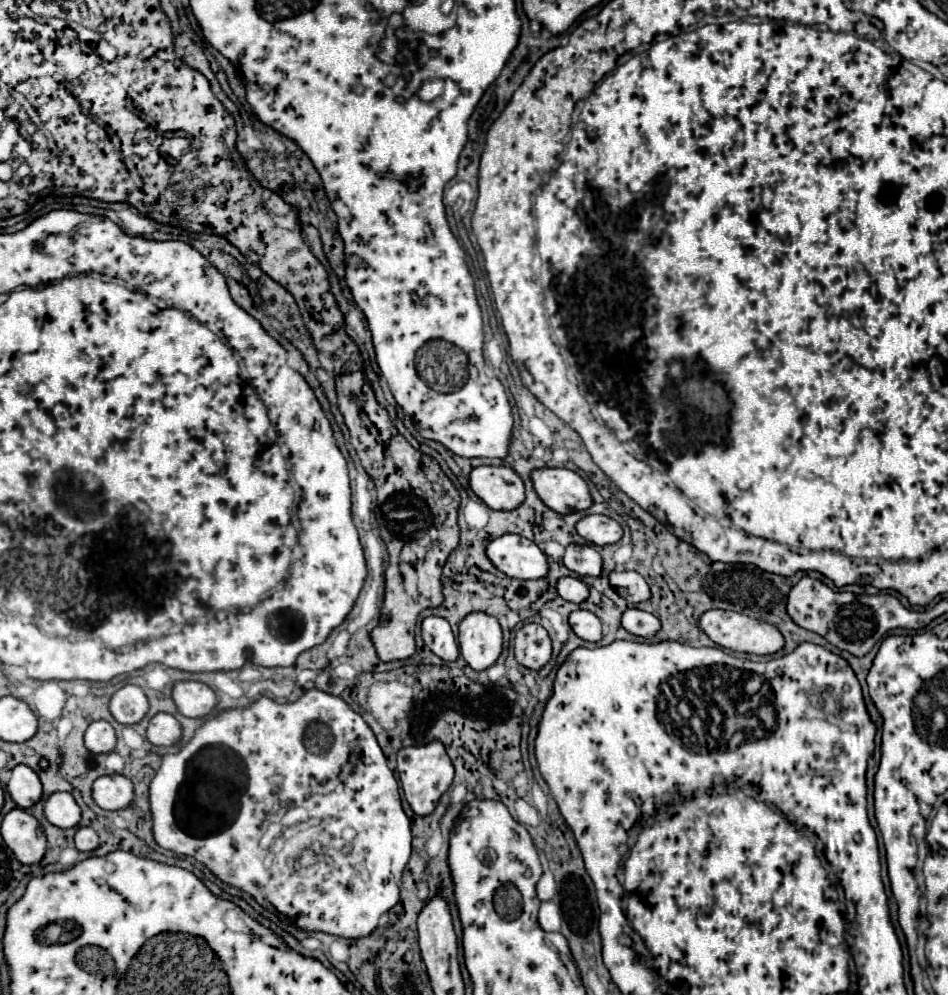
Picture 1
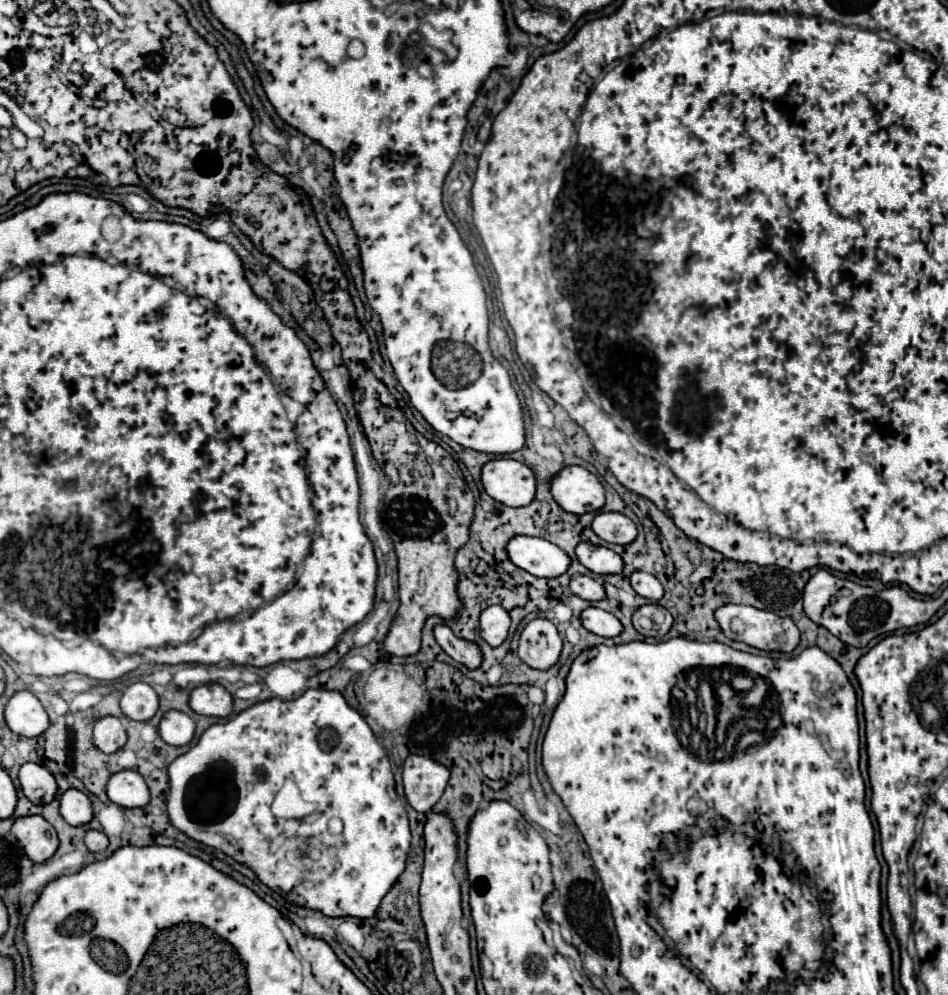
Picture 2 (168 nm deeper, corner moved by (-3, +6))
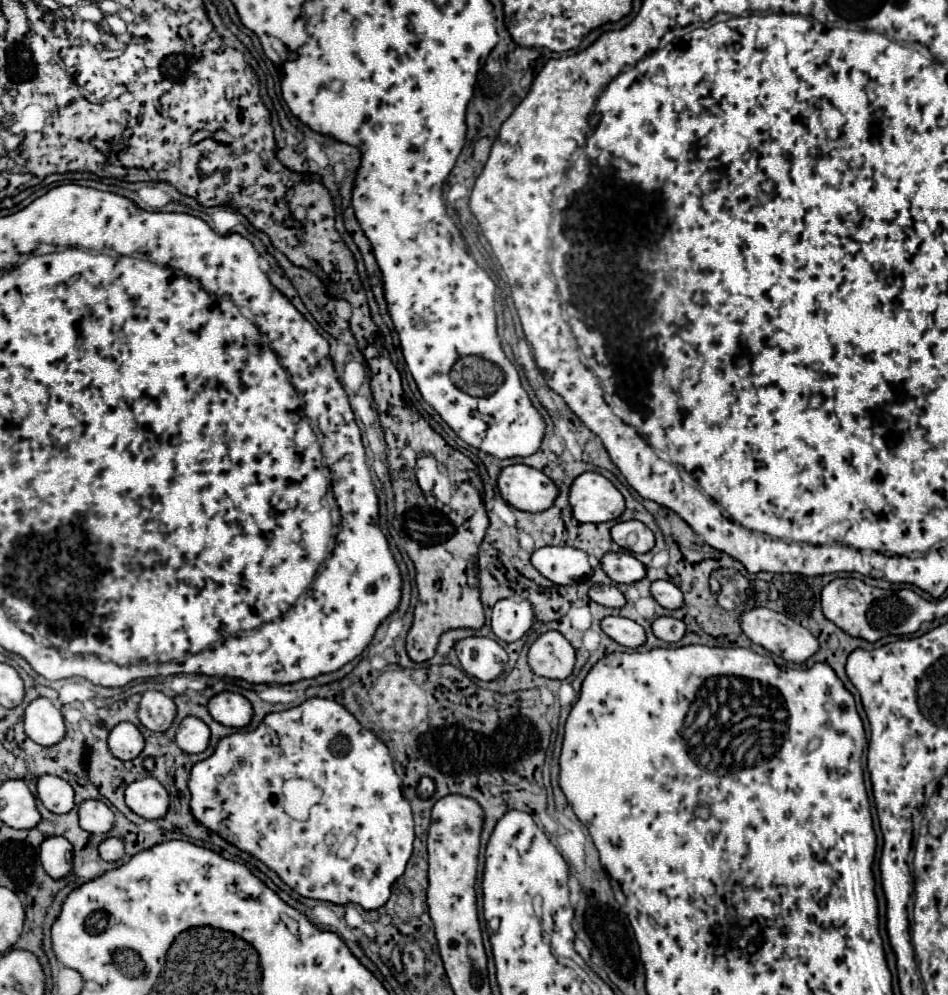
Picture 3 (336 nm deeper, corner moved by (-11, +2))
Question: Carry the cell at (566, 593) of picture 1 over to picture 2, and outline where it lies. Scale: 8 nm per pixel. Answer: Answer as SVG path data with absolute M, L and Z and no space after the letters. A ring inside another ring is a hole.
M577 576L571 580L571 592L583 600L599 602L605 598L605 588L601 582L593 580L591 576Z

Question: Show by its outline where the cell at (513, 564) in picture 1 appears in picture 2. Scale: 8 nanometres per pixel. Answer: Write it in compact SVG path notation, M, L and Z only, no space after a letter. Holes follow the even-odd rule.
M515 536L507 546L509 558L515 566L539 578L557 578L567 572L571 558L559 546L531 536Z

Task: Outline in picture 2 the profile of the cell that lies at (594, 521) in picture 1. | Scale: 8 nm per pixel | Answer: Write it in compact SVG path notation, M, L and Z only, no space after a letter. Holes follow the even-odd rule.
M599 512L593 520L593 532L605 542L631 544L637 538L637 526L619 512Z

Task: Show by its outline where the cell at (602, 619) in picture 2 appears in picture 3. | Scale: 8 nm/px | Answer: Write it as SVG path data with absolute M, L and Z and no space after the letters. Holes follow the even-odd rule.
M607 616L601 620L601 630L609 638L613 638L615 642L619 642L621 646L627 646L627 648L639 648L645 642L643 628L629 618Z

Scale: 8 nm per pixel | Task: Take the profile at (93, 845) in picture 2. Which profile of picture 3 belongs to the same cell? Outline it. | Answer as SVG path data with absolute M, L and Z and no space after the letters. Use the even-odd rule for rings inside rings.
M107 838L107 840L103 840L103 842L99 844L99 854L101 854L101 858L107 860L107 862L119 860L119 858L125 854L125 850L123 850L123 840L121 840L121 838Z

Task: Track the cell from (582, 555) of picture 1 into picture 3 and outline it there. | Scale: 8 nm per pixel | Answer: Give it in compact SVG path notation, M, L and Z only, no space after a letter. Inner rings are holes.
M631 552L605 554L601 558L601 568L613 582L633 584L633 582L645 578L645 566Z

